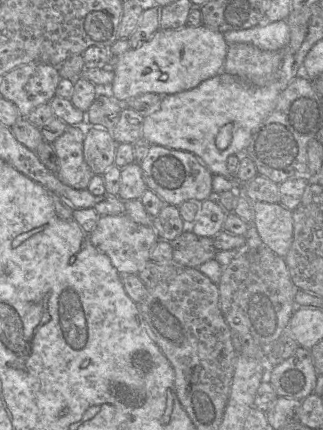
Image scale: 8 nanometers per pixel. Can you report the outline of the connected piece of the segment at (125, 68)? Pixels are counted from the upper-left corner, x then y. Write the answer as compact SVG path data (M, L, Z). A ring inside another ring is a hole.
M203 24L197 27L185 25L177 30L160 28L150 40L136 49L130 48L113 61L113 98L125 102L145 93L170 95L193 89L223 70L227 49L223 33Z

